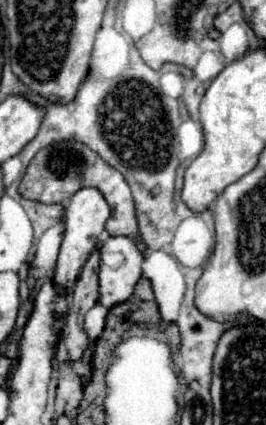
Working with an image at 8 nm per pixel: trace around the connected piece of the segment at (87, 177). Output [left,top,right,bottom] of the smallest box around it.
[18,140,144,250]

